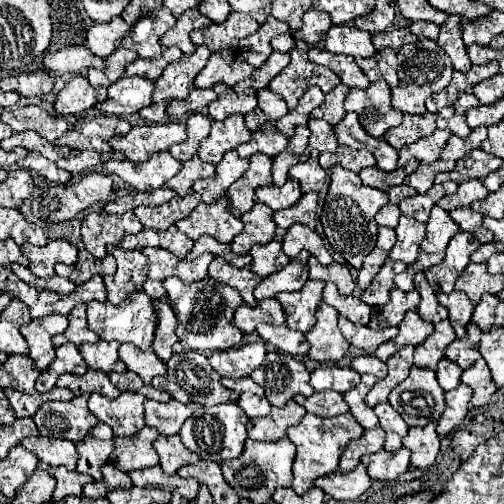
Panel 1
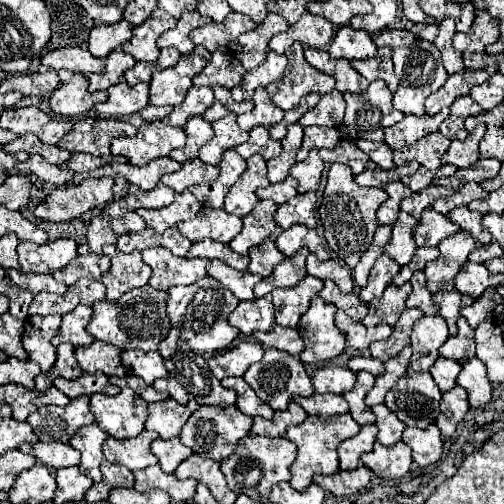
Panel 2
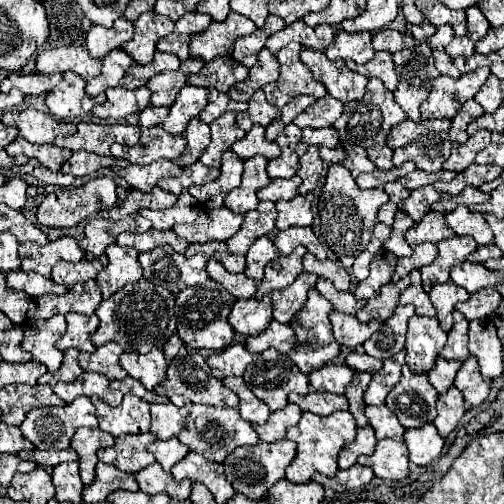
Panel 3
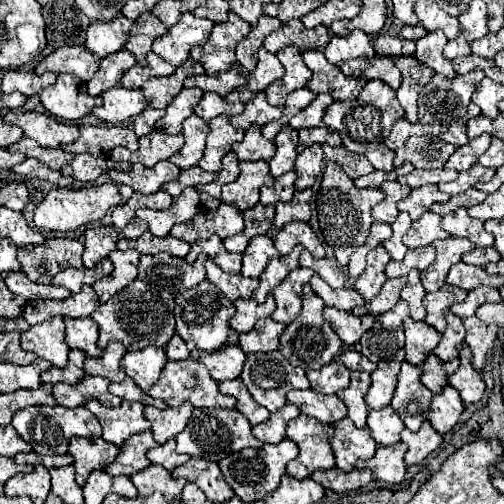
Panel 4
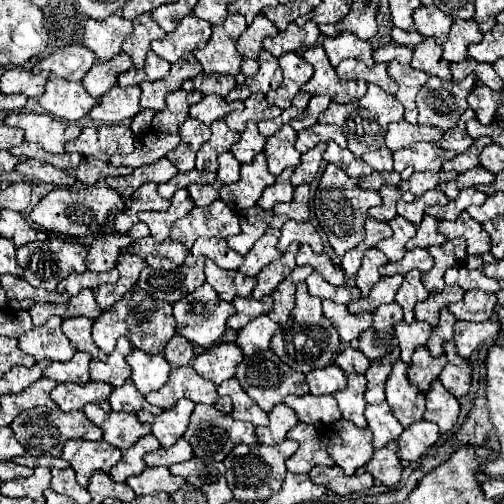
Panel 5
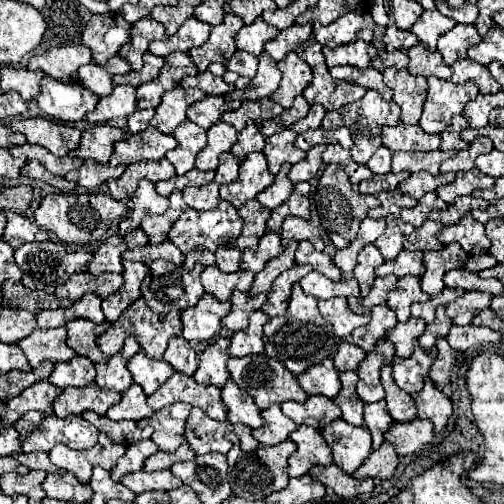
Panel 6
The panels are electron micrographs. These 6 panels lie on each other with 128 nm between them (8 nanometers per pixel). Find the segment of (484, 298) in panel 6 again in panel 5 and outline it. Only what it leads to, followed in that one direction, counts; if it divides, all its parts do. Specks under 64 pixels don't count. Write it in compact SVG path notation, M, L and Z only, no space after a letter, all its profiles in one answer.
M468 290L460 302L448 304L448 310L456 320L488 320L496 304L498 300L492 292Z

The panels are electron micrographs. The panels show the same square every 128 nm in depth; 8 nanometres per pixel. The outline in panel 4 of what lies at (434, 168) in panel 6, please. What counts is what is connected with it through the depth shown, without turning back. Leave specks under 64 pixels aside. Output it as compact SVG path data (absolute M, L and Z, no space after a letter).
M410 136L408 142L396 150L396 166L404 162L412 162L414 168L420 170L434 170L444 168L446 160L452 156L454 146L442 142L438 136Z

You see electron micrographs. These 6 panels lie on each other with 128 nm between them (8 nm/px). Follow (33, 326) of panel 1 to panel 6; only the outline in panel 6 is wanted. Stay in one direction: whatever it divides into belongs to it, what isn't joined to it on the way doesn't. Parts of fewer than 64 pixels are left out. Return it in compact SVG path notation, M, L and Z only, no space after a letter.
M38 328L30 336L18 342L22 352L26 354L28 362L32 368L36 368L40 362L50 360L50 362L68 362L76 354L74 350L66 344L66 328L52 328L52 330L42 330Z

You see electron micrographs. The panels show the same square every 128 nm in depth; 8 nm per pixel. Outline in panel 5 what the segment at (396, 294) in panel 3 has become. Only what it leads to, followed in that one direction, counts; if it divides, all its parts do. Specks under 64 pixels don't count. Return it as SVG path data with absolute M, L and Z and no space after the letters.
M396 274L396 276L390 276L390 278L382 278L370 292L368 296L368 302L371 307L371 311L374 311L380 304L388 304L388 302L394 302L394 296L402 284L404 276L402 274Z

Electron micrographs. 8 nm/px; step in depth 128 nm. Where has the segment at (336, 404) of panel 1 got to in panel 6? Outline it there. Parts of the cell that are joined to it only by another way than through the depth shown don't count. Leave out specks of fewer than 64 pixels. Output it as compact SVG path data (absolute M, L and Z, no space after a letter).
M310 396L306 402L288 400L280 404L280 408L296 424L308 424L316 430L324 430L330 422L340 418L340 408L334 404L334 400L324 396Z

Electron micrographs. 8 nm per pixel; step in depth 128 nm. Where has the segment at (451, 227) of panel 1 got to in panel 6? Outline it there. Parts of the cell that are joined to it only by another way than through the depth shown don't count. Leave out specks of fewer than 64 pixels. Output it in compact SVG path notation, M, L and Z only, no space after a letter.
M426 220L420 228L416 228L404 242L404 248L406 250L420 250L420 252L426 252L426 250L440 250L442 244L438 240L438 232L442 230L442 224L440 222L432 222L432 220Z

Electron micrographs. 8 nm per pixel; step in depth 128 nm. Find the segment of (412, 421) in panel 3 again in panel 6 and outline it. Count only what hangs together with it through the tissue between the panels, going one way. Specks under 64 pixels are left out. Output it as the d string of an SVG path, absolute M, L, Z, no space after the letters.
M390 366L382 368L382 386L386 390L386 402L388 402L388 412L394 418L394 422L412 422L416 418L416 402L410 394L400 390L396 382L392 380L392 370Z

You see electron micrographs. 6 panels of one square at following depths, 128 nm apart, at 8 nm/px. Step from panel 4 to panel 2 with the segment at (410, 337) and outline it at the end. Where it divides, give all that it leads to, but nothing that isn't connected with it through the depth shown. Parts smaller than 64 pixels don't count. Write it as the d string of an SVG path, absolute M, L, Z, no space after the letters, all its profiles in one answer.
M424 316L412 330L410 366L416 372L426 372L438 358L438 348L448 340L448 326L442 316Z

